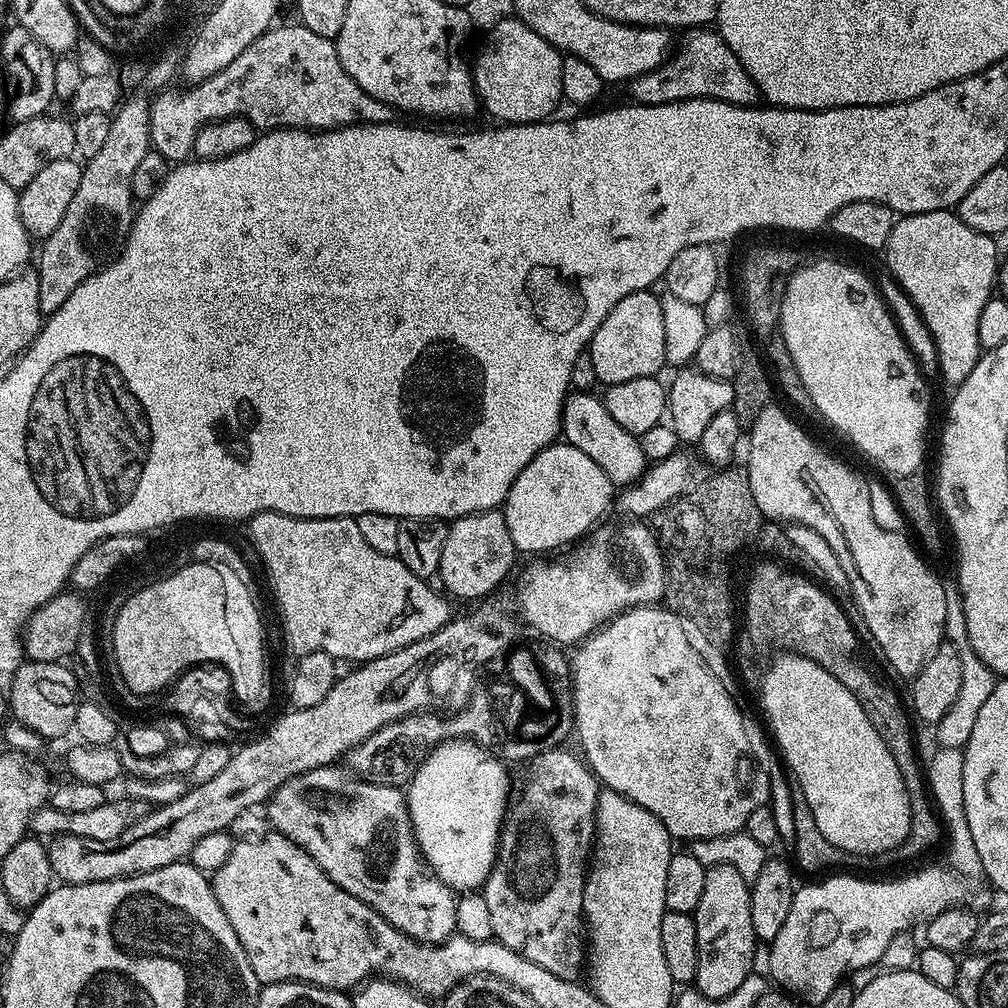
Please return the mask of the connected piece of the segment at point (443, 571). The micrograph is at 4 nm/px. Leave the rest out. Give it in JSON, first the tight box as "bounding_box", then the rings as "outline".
{"bounding_box":[438,510,518,602],"outline":[[[500,510],[473,512],[470,516],[462,516],[458,520],[451,521],[446,546],[442,546],[442,562],[440,563],[438,580],[441,580],[454,595],[476,602],[495,593],[501,587],[499,584],[507,578],[516,556],[518,556],[518,549],[507,528],[505,513]]]}

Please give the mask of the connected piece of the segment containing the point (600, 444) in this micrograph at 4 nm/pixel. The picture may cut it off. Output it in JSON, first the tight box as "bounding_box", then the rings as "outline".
{"bounding_box":[560,391,646,485],"outline":[[[573,391],[565,399],[564,413],[560,415],[563,439],[592,458],[608,475],[613,485],[635,484],[646,469],[641,441],[632,433],[622,430],[622,426],[618,426],[618,422],[610,418],[610,410],[606,410],[604,401],[599,395],[591,396],[588,392],[575,392]]]}

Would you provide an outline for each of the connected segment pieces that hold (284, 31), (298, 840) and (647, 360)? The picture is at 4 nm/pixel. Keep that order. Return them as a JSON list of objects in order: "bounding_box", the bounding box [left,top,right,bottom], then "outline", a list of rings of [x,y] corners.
[{"bounding_box":[148,22,394,162],"outline":[[[299,22],[284,24],[281,28],[269,28],[254,42],[250,42],[250,46],[246,46],[246,50],[242,50],[242,54],[238,54],[238,58],[234,58],[234,62],[230,62],[230,66],[226,66],[218,74],[200,81],[199,84],[184,86],[181,92],[170,91],[161,91],[155,97],[160,104],[154,99],[151,101],[148,117],[151,147],[169,162],[187,161],[198,130],[205,124],[229,120],[231,116],[243,116],[257,130],[347,128],[349,124],[386,124],[394,116],[394,110],[389,104],[383,104],[378,98],[366,94],[366,90],[362,90],[362,86],[358,86],[358,82],[354,82],[354,78],[346,74],[332,40],[314,34],[314,30]]]},{"bounding_box":[267,766,456,944],"outline":[[[325,766],[315,768],[309,772],[303,772],[301,776],[290,778],[283,786],[276,789],[267,801],[268,820],[273,824],[275,831],[279,835],[287,836],[304,851],[309,852],[314,858],[314,862],[324,873],[332,879],[342,890],[346,890],[352,896],[357,896],[363,904],[371,911],[380,916],[386,923],[397,928],[410,940],[417,941],[421,944],[442,944],[450,939],[456,932],[456,901],[453,889],[449,888],[443,880],[436,877],[436,873],[428,867],[427,860],[420,855],[420,846],[416,842],[416,834],[412,827],[412,819],[408,813],[408,801],[405,793],[399,787],[390,784],[377,784],[371,778],[357,778],[350,774],[349,769],[344,766]]]},{"bounding_box":[586,290,666,385],"outline":[[[652,290],[635,292],[619,300],[592,335],[586,356],[592,359],[592,372],[601,380],[601,385],[656,376],[659,368],[665,367],[666,326],[662,322],[661,297],[654,293]]]}]

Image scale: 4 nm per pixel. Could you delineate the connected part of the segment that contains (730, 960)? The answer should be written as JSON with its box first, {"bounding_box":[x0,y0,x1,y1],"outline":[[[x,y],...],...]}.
{"bounding_box":[694,864,758,1000],"outline":[[[713,864],[706,871],[706,886],[702,886],[702,898],[698,902],[694,919],[698,930],[698,970],[694,981],[695,991],[701,992],[711,1000],[727,1000],[739,993],[744,980],[753,971],[752,959],[756,956],[758,941],[754,926],[750,922],[750,884],[738,874],[738,870],[729,864]]]}

